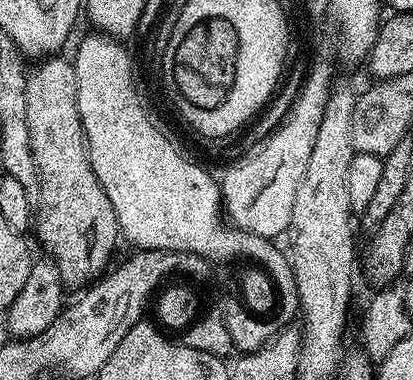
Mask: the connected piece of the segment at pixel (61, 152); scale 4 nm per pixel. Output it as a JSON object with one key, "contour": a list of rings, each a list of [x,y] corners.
{"contour":[[[48,56],[29,70],[25,101],[33,160],[39,170],[37,230],[39,226],[39,238],[47,249],[44,251],[55,259],[64,283],[71,287],[90,283],[108,269],[115,245],[121,242],[121,231],[113,204],[105,196],[87,155],[74,61],[63,57]]]}

